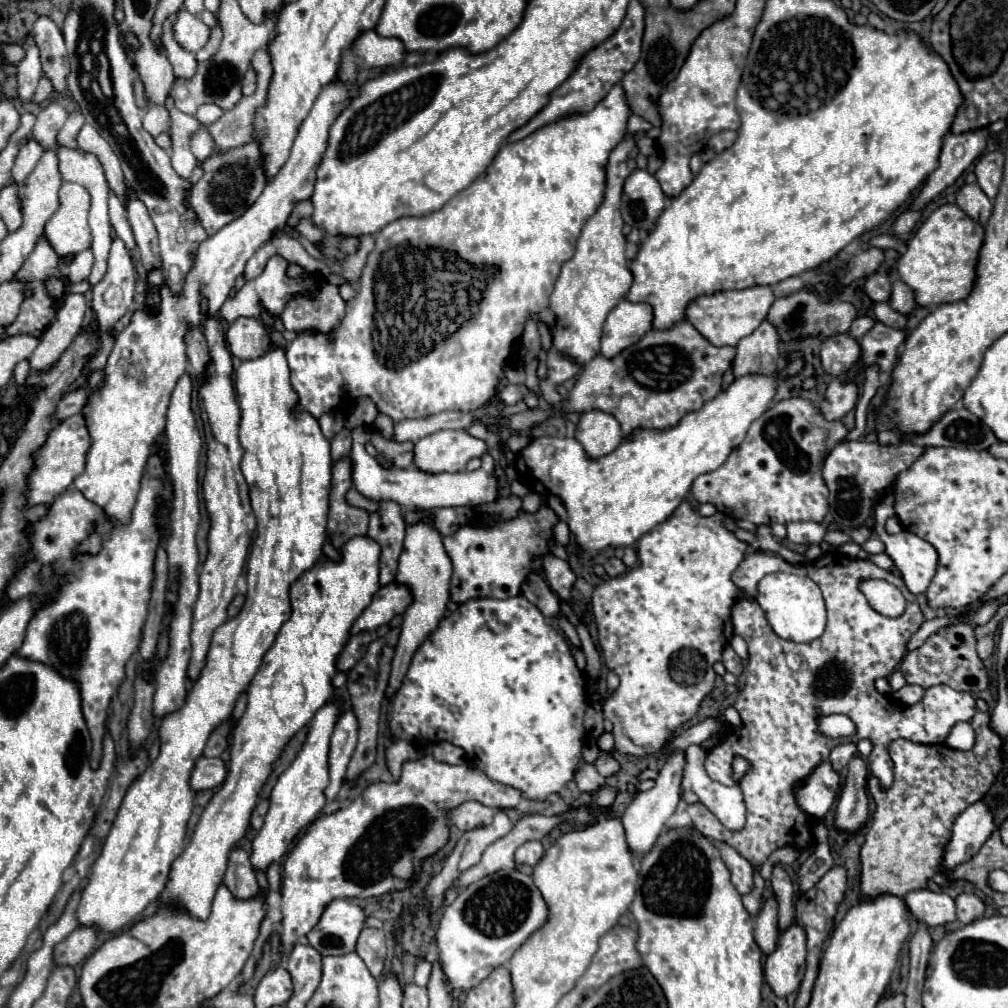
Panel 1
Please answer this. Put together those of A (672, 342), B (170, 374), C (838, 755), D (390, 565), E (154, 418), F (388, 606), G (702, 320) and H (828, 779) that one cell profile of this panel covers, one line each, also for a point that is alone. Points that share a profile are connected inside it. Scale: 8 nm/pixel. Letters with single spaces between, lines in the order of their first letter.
A
B E
C
D
F
G
H

